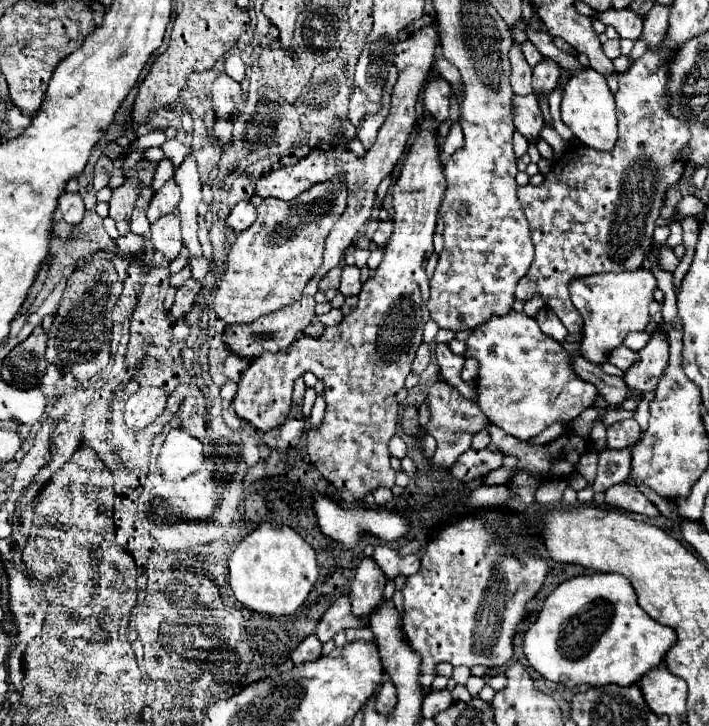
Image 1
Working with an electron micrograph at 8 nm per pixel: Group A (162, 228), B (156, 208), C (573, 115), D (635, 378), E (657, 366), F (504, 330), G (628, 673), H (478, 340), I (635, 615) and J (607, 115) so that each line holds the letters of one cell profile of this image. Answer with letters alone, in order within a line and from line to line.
A
B
C J
D E
F H
G I

